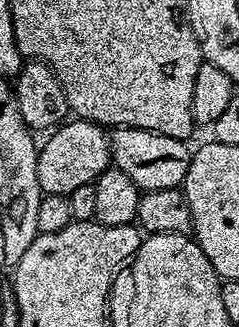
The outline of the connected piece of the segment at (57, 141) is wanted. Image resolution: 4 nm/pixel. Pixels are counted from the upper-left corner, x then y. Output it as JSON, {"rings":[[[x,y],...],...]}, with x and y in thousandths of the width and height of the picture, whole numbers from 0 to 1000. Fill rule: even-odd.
{"rings":[[[289,364],[201,410],[155,459],[155,523],[176,593],[305,590],[331,572],[381,566],[435,517],[460,514],[460,410],[389,370]]]}

